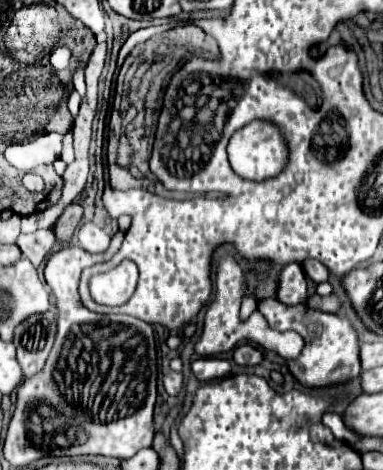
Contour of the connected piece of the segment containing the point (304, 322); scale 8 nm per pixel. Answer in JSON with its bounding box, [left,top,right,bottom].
[259,298,361,386]

